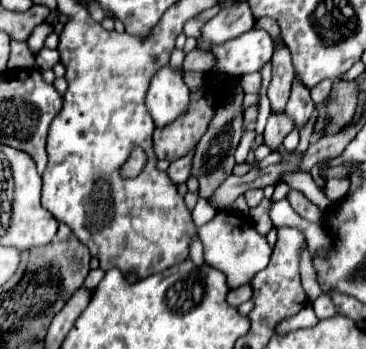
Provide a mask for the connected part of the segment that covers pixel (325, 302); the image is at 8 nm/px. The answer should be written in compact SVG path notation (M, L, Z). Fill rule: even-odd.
M321 295L313 301L313 311L319 319L325 319L325 317L333 317L337 311L335 311L335 305L331 303L331 297L329 295Z

